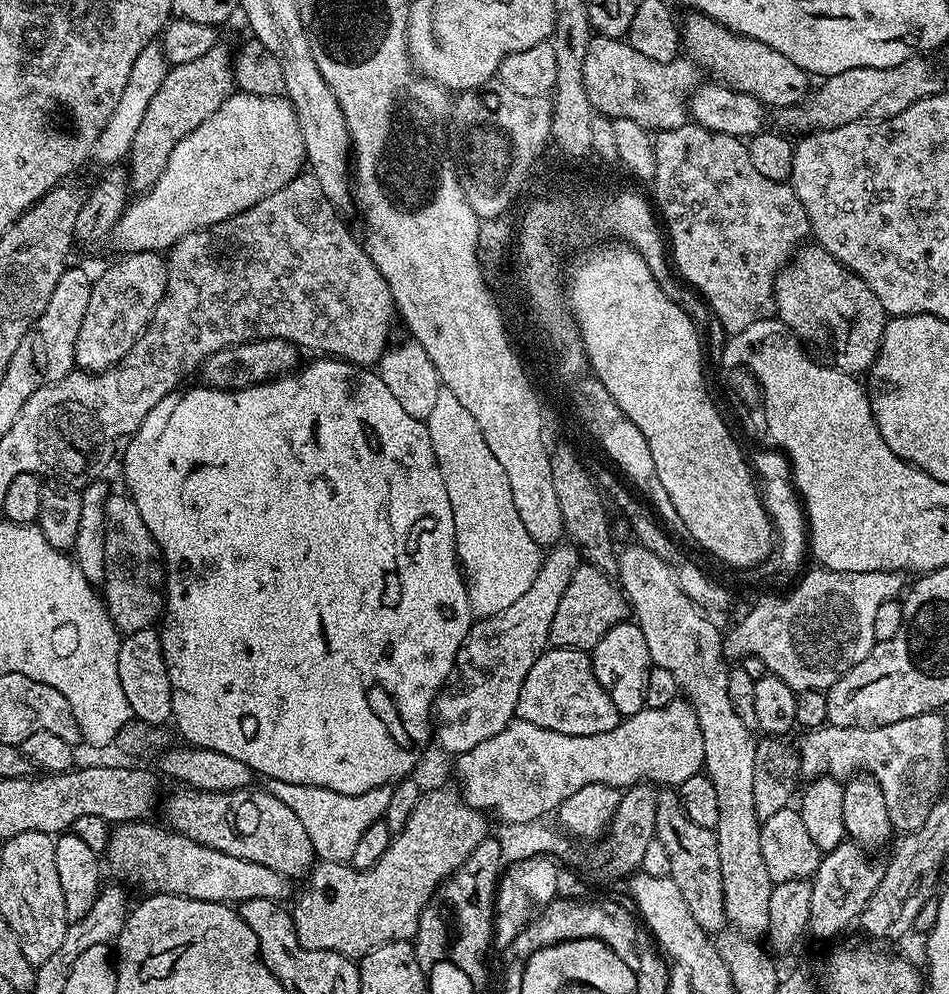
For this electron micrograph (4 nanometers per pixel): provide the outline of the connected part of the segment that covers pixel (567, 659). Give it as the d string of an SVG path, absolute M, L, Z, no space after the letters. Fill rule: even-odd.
M549 647L530 666L530 674L522 682L522 694L518 694L516 716L534 722L534 726L571 736L609 732L622 719L614 702L610 702L610 694L606 694L594 674L591 655L577 648L554 647Z

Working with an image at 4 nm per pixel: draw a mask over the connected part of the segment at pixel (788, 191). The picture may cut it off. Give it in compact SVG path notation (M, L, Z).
M695 122L683 124L673 132L656 132L654 143L656 146L656 173L651 178L651 183L656 184L654 204L662 217L663 227L666 229L666 240L670 245L670 260L675 271L679 273L685 284L699 293L707 310L709 308L716 315L717 322L725 328L725 333L735 334L746 330L746 326L754 326L754 322L773 319L776 310L776 299L774 298L776 276L780 273L781 268L791 261L797 249L809 239L812 231L806 210L802 206L802 202L798 202L798 194L794 194L791 183L770 182L770 178L762 178L762 174L758 174L758 170L754 170L753 164L750 163L748 145L741 137L709 132L708 129Z

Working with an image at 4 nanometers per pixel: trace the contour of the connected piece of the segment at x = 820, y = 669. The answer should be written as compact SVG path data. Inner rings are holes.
M823 566L813 569L813 572L805 571L787 589L789 592L785 596L762 597L753 608L751 606L745 611L739 623L723 637L724 651L729 657L753 656L761 659L771 675L782 678L782 682L786 682L786 686L796 692L824 692L832 688L834 682L841 680L851 668L858 666L858 662L862 662L862 658L866 658L866 654L870 654L878 642L874 638L874 617L878 606L887 600L897 599L906 588L905 577L898 572L835 572Z

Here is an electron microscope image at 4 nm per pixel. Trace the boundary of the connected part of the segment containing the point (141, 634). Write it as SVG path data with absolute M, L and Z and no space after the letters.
M155 627L127 633L121 639L118 682L122 682L122 691L126 693L126 702L130 702L130 710L135 719L154 725L167 725L172 720L170 674L166 670L160 634Z

